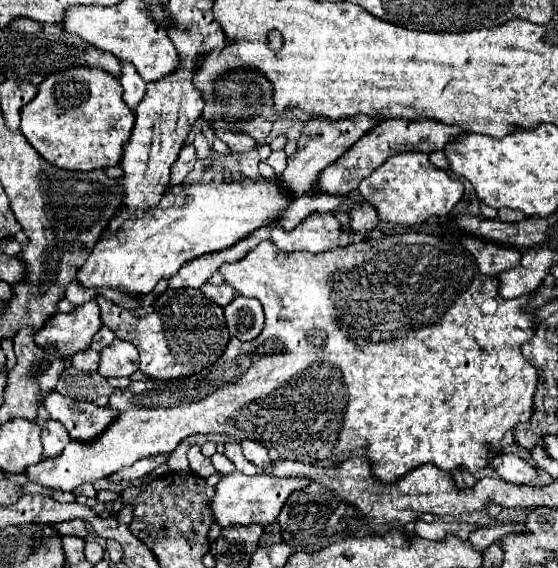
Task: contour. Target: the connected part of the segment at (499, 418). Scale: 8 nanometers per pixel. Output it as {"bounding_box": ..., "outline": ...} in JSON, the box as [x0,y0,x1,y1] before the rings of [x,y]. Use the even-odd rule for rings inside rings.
{"bounding_box":[26,231,538,491],"outline":[[[410,231],[404,235],[384,235],[378,239],[366,239],[362,243],[354,243],[348,247],[336,247],[324,253],[308,253],[308,251],[292,251],[282,253],[274,243],[262,241],[256,249],[252,249],[244,259],[236,263],[226,263],[220,267],[220,273],[224,275],[226,283],[234,287],[238,295],[244,297],[256,297],[266,315],[266,323],[262,333],[248,343],[242,343],[238,339],[232,339],[226,345],[226,351],[222,357],[208,369],[174,381],[132,381],[126,389],[118,389],[110,395],[110,407],[118,411],[118,417],[94,439],[90,441],[70,441],[66,449],[58,457],[42,459],[38,465],[32,465],[26,469],[26,477],[32,483],[40,483],[54,491],[74,491],[82,483],[96,483],[104,477],[110,477],[112,473],[120,471],[122,467],[130,467],[132,463],[154,457],[154,455],[170,455],[180,441],[184,441],[190,435],[210,435],[210,433],[222,433],[230,435],[236,441],[252,439],[264,445],[266,449],[276,449],[284,459],[294,459],[308,465],[334,465],[340,461],[346,461],[348,457],[368,457],[374,467],[376,479],[382,483],[394,483],[398,477],[408,473],[410,469],[432,463],[438,469],[452,471],[456,467],[466,467],[470,473],[482,469],[488,465],[488,451],[486,445],[500,451],[514,443],[514,425],[528,421],[532,417],[532,405],[534,405],[534,391],[538,385],[538,371],[530,361],[524,359],[520,347],[530,341],[536,333],[536,317],[530,309],[530,299],[534,293],[524,295],[524,299],[502,299],[498,293],[498,279],[482,275],[478,271],[476,259],[462,247],[458,239],[446,239],[436,237],[430,233],[418,233]],[[494,295],[496,311],[486,313],[484,301]]]}

